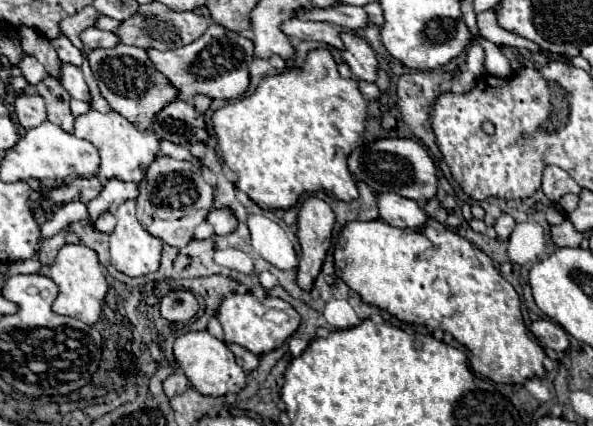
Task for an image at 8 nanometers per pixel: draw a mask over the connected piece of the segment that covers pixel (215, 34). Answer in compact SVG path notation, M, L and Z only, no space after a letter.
M209 24L209 30L195 42L175 50L147 50L151 62L161 70L169 82L181 92L181 100L191 100L197 94L211 98L237 98L249 88L249 66L255 58L255 46L239 32L231 32L225 26Z

